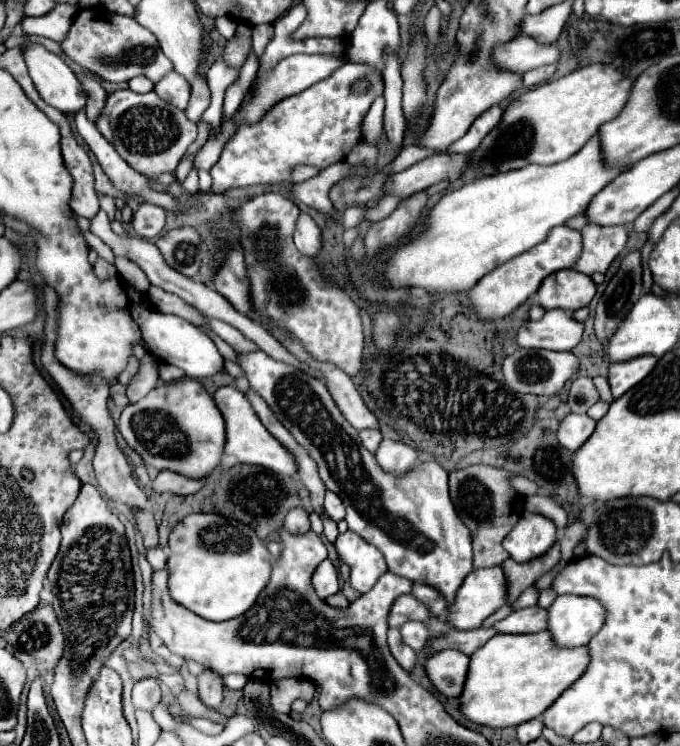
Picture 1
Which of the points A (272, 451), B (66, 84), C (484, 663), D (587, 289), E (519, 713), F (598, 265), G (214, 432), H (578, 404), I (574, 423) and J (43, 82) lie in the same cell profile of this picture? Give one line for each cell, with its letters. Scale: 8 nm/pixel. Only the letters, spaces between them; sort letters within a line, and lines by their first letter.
A
B J
C E
D
F
G
H
I

